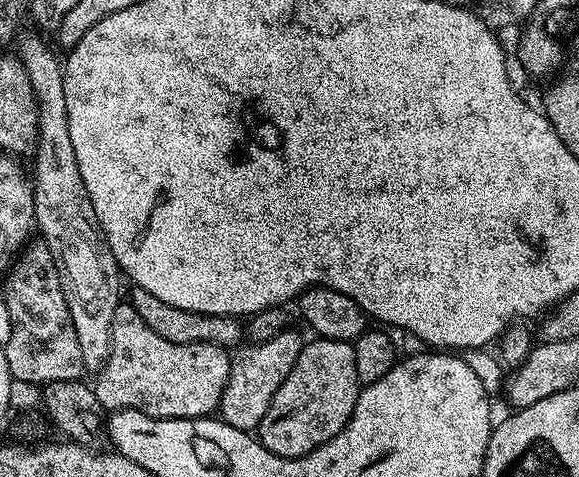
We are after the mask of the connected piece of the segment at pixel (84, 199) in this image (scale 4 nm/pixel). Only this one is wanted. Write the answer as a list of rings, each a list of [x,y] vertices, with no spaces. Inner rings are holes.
[[[39,33],[24,34],[17,39],[16,56],[22,61],[24,72],[28,72],[28,80],[32,80],[32,92],[36,96],[38,105],[38,140],[32,151],[34,221],[37,232],[39,230],[42,233],[39,234],[41,241],[45,242],[46,247],[52,252],[52,260],[58,269],[60,288],[64,288],[64,300],[68,304],[68,316],[72,316],[72,328],[76,328],[76,340],[80,344],[82,365],[87,371],[97,372],[105,366],[110,355],[112,316],[116,316],[116,308],[120,304],[121,298],[118,297],[122,294],[124,278],[118,269],[116,256],[112,256],[105,238],[102,237],[102,229],[98,227],[96,212],[88,196],[88,188],[84,188],[84,180],[80,176],[80,164],[76,164],[76,148],[72,148],[72,136],[68,136],[68,108],[66,107],[63,63],[46,47]]]

